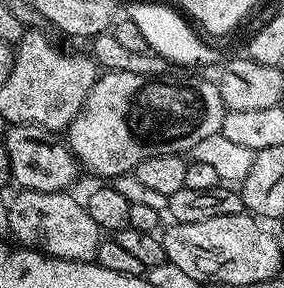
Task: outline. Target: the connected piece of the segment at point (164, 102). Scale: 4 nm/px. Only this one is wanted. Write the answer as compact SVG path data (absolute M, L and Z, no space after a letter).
M108 71L95 80L83 108L65 130L65 142L79 160L84 172L100 175L100 180L114 181L117 176L134 172L145 157L183 155L190 153L193 145L205 137L220 134L223 129L225 108L221 101L218 82L191 79L188 83L166 83L163 77L147 78L137 73Z

